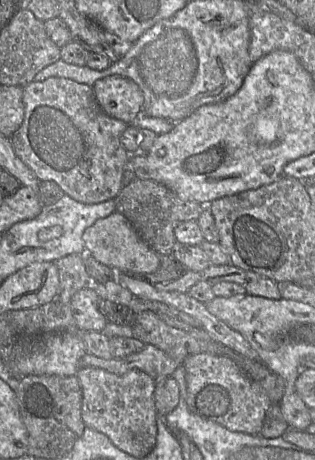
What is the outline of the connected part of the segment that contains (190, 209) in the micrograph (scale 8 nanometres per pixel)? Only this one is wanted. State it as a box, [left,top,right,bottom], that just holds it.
[114,178,205,255]

